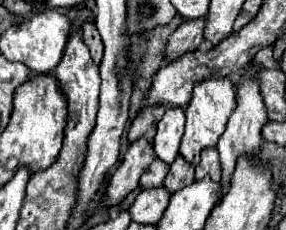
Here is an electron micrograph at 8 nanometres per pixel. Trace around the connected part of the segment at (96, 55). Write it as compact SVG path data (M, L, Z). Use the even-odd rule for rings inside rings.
M87 20L81 26L81 30L83 30L83 40L89 46L93 60L99 64L101 62L101 56L103 56L103 42L101 42L101 36L99 36L99 30L97 30L95 22L93 20Z

